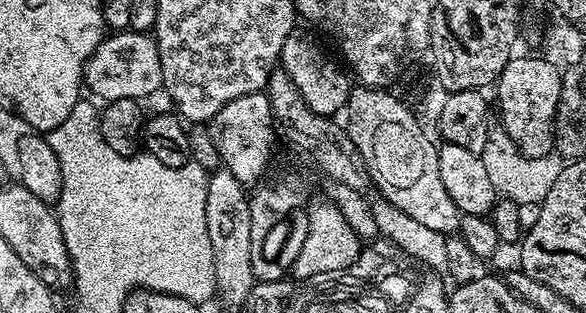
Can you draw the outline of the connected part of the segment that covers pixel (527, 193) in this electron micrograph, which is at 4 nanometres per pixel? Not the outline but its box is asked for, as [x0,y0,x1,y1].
[481,113,565,205]

